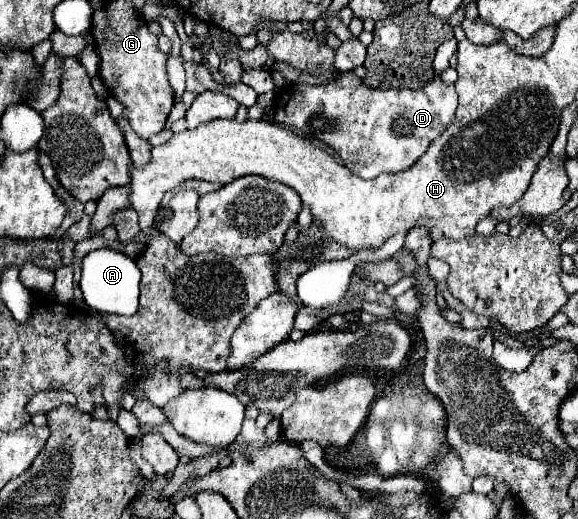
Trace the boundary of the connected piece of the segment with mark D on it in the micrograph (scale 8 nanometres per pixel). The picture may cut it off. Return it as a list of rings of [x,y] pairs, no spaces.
[[[354,70],[340,74],[340,78],[310,86],[310,84],[290,84],[278,96],[278,110],[274,120],[282,126],[292,126],[296,130],[306,132],[308,136],[318,138],[320,142],[328,144],[338,152],[344,164],[362,178],[376,178],[384,172],[400,172],[408,170],[416,160],[428,150],[428,146],[446,130],[446,126],[454,120],[454,112],[458,106],[458,96],[454,86],[442,84],[434,78],[420,90],[410,88],[388,88],[388,90],[374,90],[366,86]]]

